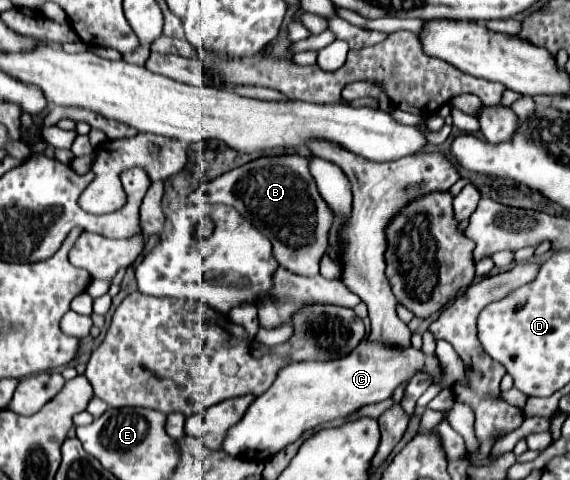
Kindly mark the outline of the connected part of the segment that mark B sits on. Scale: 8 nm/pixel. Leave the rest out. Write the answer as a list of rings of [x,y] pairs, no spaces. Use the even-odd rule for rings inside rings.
[[[297,153],[259,157],[213,181],[201,183],[199,191],[203,191],[207,203],[233,207],[241,217],[253,223],[271,241],[273,257],[281,267],[303,277],[315,277],[319,273],[319,257],[327,247],[333,213],[329,211],[329,205],[323,203],[321,195],[317,195],[305,157]]]

